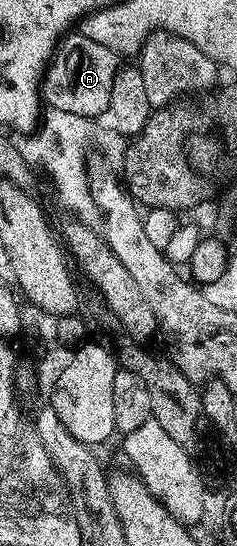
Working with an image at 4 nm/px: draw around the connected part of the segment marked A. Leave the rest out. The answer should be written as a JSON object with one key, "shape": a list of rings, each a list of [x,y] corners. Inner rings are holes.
{"shape":[[[79,31],[67,32],[59,40],[50,64],[43,72],[41,98],[49,107],[89,119],[98,119],[101,114],[109,112],[112,81],[119,70],[120,59],[116,53]]]}

